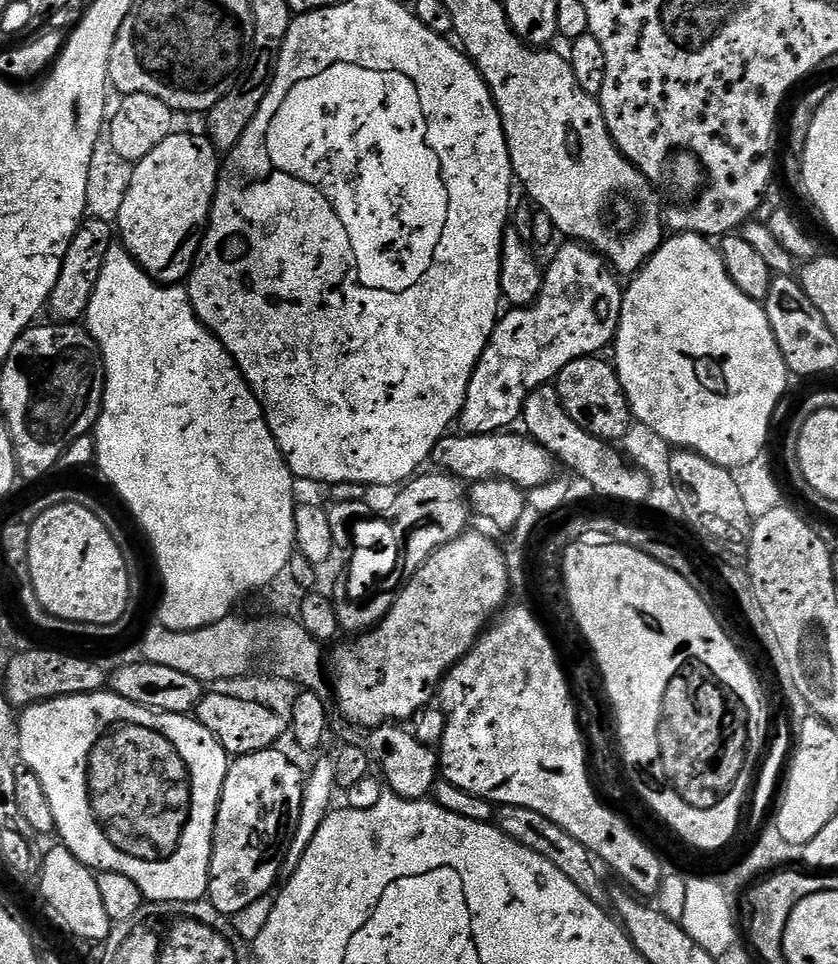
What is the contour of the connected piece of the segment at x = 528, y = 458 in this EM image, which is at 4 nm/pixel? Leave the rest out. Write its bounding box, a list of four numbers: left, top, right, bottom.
[431,430,556,490]

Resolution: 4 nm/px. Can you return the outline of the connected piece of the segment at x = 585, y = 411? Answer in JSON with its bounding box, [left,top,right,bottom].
[555,355,634,442]

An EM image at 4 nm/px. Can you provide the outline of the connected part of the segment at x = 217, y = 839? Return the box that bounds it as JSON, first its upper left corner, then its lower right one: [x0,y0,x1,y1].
[206,748,306,917]

